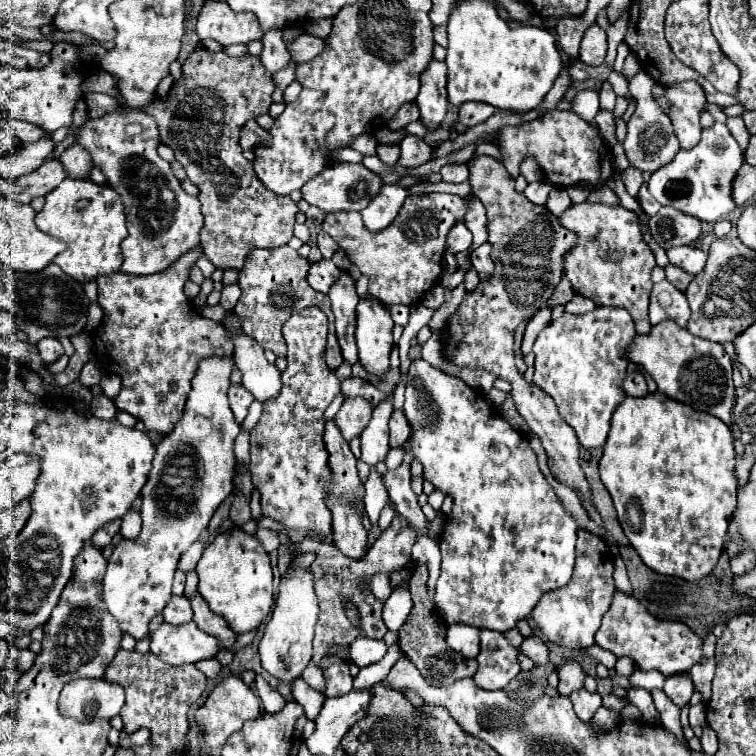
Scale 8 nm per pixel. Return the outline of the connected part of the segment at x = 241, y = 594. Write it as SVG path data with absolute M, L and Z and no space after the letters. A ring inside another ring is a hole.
M240 528L218 534L210 542L196 566L196 574L200 578L198 592L208 602L212 612L226 618L236 634L258 628L270 614L274 604L274 576L270 554L266 554L262 544L254 536L248 536Z

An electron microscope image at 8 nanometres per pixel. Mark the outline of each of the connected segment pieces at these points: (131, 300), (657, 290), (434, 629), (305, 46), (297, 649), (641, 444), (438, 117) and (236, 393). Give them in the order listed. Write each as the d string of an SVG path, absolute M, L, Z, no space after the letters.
M202 246L196 250L190 250L190 254L184 254L178 258L178 262L170 264L166 270L158 274L146 274L146 276L134 276L134 274L104 274L96 278L98 284L98 304L104 308L104 322L98 328L94 336L94 352L102 360L104 368L114 370L122 378L122 392L114 398L116 406L120 410L130 412L132 416L140 418L146 426L146 430L156 430L160 434L168 434L178 418L182 416L186 394L190 392L190 382L198 370L198 362L202 358L214 358L214 356L232 356L232 344L226 336L226 330L220 322L214 322L210 318L204 318L194 310L192 302L184 294L184 284L188 282L190 268L196 264L196 260L202 256Z
M670 282L654 284L650 296L650 322L658 324L662 320L674 320L678 326L686 326L690 318L690 306L684 292L674 288Z
M425 564L415 566L410 578L410 592L413 606L404 622L404 626L398 630L400 638L398 644L402 648L402 652L410 658L414 658L416 668L420 670L420 674L424 676L424 680L432 686L452 686L456 680L460 678L468 678L474 674L474 670L478 668L478 662L472 658L462 658L460 654L454 654L454 650L450 650L444 642L446 636L446 622L434 614L432 604L428 602L427 580L428 568Z
M302 34L288 46L288 50L290 50L294 62L308 62L314 56L322 54L322 50L326 50L326 42L324 42L324 38L316 38L312 34Z
M286 572L280 580L280 592L276 598L276 608L270 622L266 624L264 636L260 640L260 660L262 668L268 670L276 680L292 684L302 676L302 670L312 658L314 626L318 620L318 602L312 588L312 576L308 572Z
M654 392L654 394L646 394L642 398L630 398L626 396L622 400L622 406L618 406L618 410L614 412L614 418L612 418L612 426L610 426L610 434L608 434L608 442L604 444L604 456L600 458L600 478L604 482L604 486L608 488L612 500L614 500L614 506L616 506L616 512L618 512L618 520L624 528L624 534L628 536L630 544L638 550L640 558L644 560L644 564L660 574L668 574L668 576L678 576L678 578L686 578L690 582L698 582L700 578L708 576L720 554L722 554L722 548L724 548L724 538L726 538L726 530L728 530L728 516L730 512L734 510L734 502L736 502L736 490L738 490L738 482L736 482L736 476L734 476L734 438L732 438L732 432L730 428L714 418L712 414L706 414L706 412L698 412L682 402L676 402L668 396L664 396L662 392Z
M432 60L430 66L422 72L422 88L416 98L420 108L420 120L428 128L438 128L446 116L446 62Z
M230 386L228 400L230 400L230 408L232 408L234 416L236 416L236 422L242 424L246 414L248 414L250 404L254 402L254 396L250 392L246 392L244 386Z

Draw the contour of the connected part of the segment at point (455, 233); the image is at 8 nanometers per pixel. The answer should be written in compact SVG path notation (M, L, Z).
M458 222L458 224L450 230L450 234L448 234L448 238L446 238L448 252L454 252L454 254L464 252L464 250L470 248L470 244L472 244L472 234L470 234L470 230L466 228L464 222Z

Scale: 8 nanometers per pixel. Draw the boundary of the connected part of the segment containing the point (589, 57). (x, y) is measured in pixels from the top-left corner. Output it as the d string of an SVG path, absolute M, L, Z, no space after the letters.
M594 22L582 38L580 60L588 66L600 66L606 58L606 32Z

